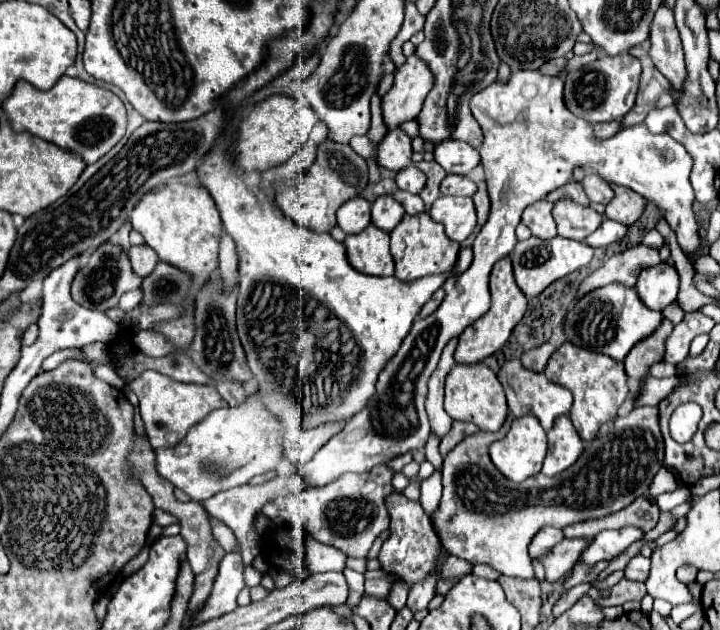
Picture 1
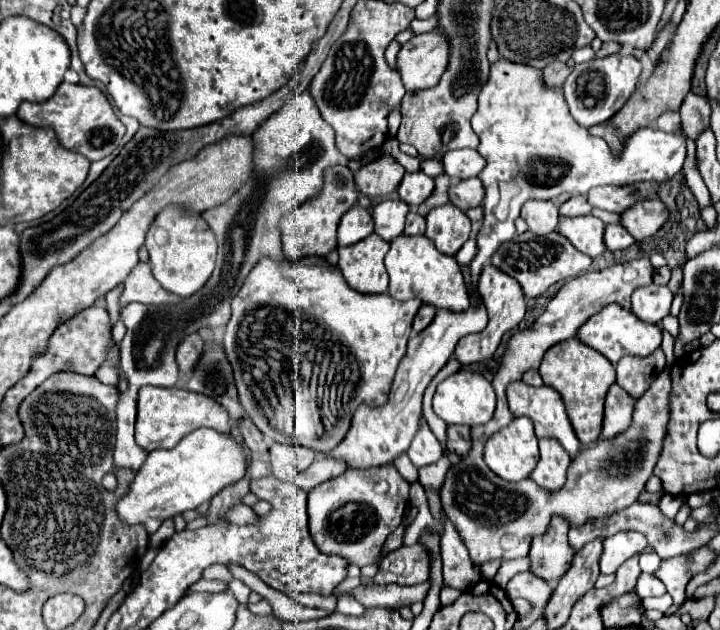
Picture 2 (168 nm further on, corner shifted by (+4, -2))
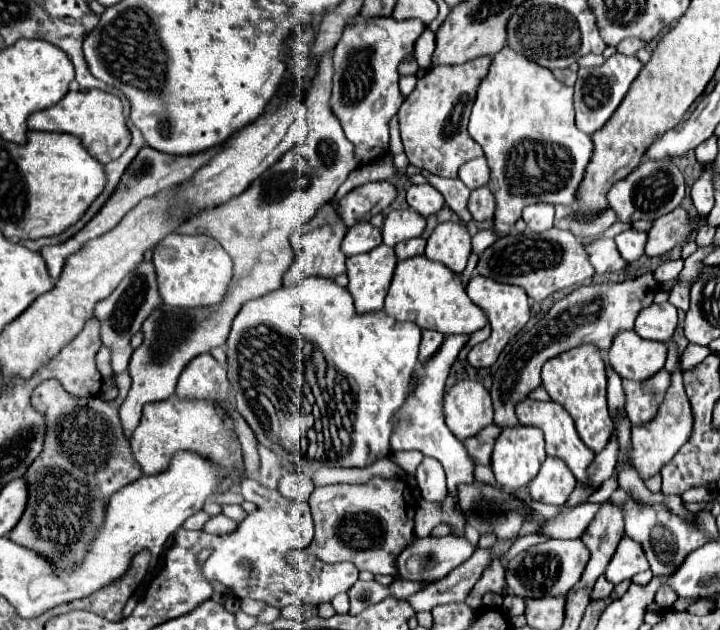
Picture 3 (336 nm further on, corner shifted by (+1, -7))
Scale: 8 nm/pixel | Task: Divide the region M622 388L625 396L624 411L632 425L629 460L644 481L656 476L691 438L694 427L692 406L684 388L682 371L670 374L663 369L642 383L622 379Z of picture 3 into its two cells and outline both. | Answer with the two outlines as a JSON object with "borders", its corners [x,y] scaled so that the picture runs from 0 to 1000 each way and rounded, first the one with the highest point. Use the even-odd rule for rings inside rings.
{"borders":[[[[921,586],[914,595],[892,608],[864,602],[867,652],[878,676],[899,673],[910,663],[932,608],[932,595],[929,589]]],[[[947,589],[935,590],[932,608],[926,624],[924,624],[921,638],[915,643],[910,663],[904,670],[899,670],[899,673],[878,676],[878,714],[874,717],[874,730],[878,732],[878,738],[885,744],[885,751],[893,763],[904,759],[904,756],[911,756],[921,740],[936,727],[943,713],[960,695],[963,678],[964,660],[950,616]]]]}

